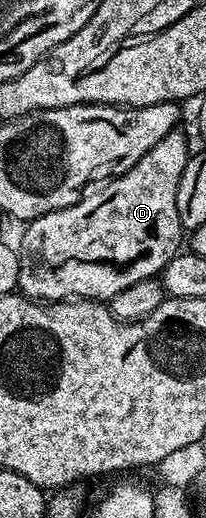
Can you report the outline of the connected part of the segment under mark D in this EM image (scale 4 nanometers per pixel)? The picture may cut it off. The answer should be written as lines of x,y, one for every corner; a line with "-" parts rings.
177,130
166,134
126,174
93,187
78,202
36,220
27,221
24,237
18,243
20,265
17,289
30,300
55,302
57,300
99,300
107,302
114,294
122,294
134,282
151,280
163,273
164,267
181,251
180,219
178,218
178,182
190,155
188,140

